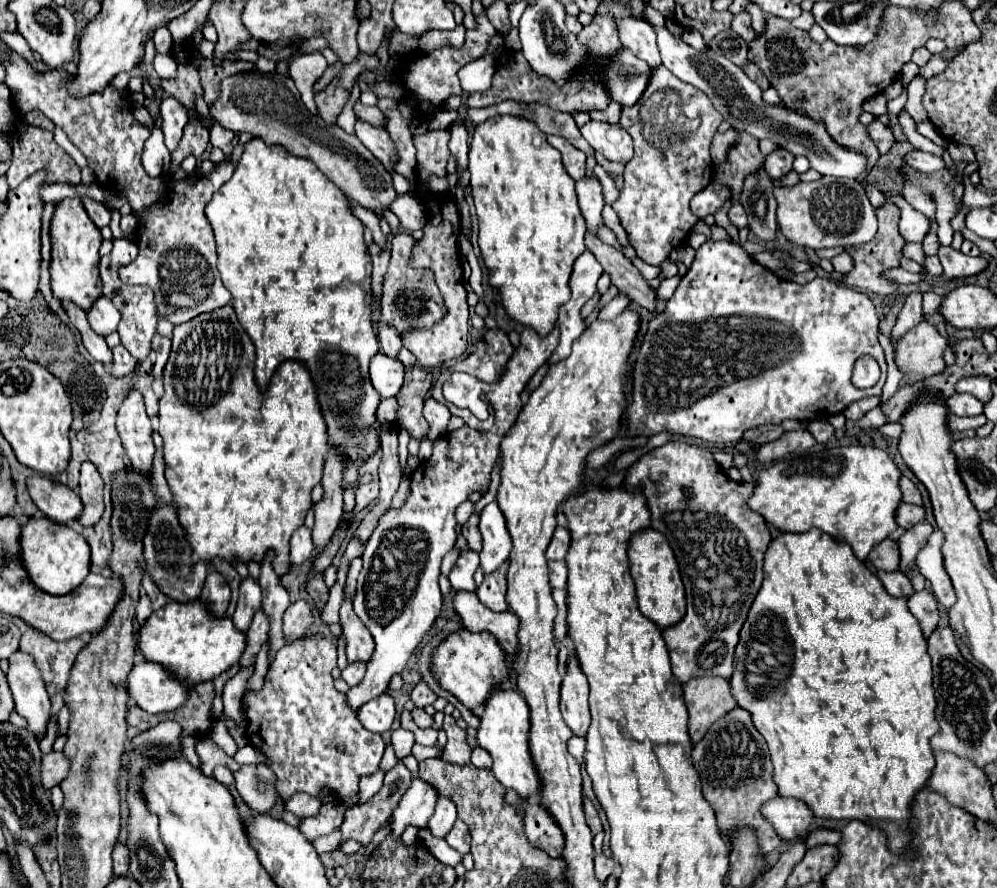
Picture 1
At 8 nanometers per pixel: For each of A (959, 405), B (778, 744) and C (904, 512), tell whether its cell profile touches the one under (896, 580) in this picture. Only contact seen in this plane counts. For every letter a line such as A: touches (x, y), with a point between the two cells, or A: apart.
A: apart
B: touches (886, 589)
C: apart

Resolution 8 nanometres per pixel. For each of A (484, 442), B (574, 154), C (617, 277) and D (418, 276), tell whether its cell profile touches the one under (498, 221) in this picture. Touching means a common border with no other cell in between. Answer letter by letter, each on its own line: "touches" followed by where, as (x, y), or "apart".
A: touches (538, 332)
B: touches (561, 158)
C: touches (584, 242)
D: apart

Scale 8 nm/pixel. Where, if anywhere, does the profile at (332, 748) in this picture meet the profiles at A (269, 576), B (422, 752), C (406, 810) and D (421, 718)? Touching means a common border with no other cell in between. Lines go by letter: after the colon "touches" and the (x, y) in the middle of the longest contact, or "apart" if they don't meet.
A: touches (278, 651)
B: apart
C: apart
D: apart

